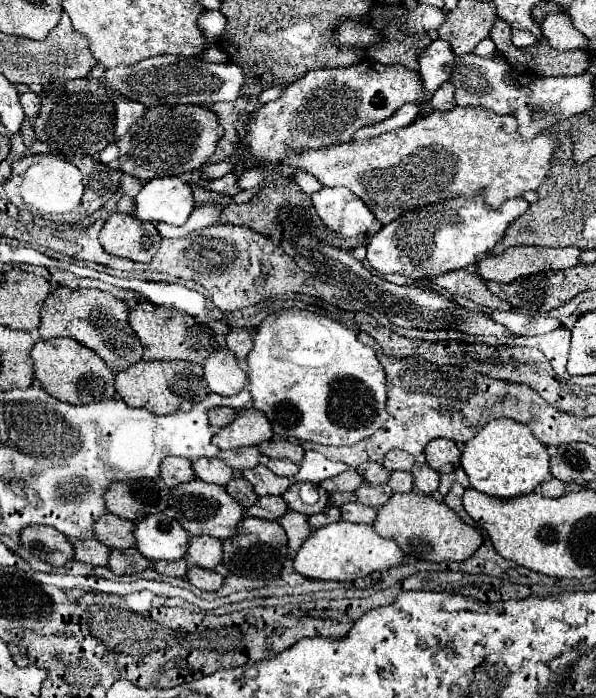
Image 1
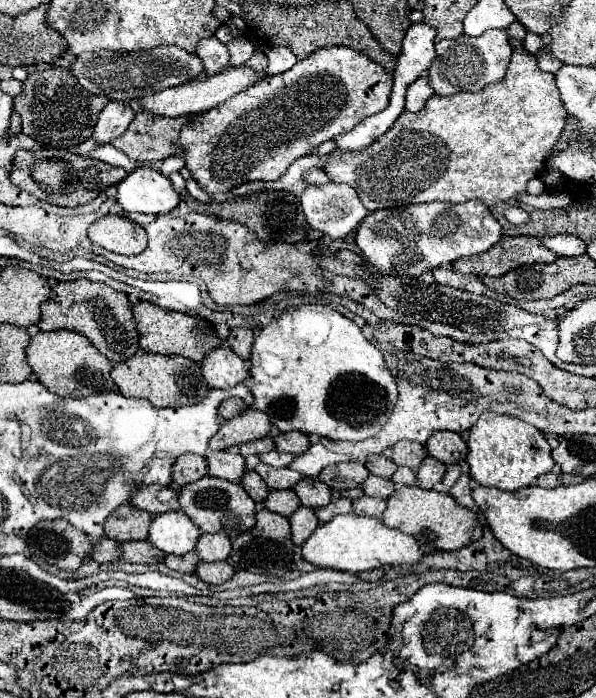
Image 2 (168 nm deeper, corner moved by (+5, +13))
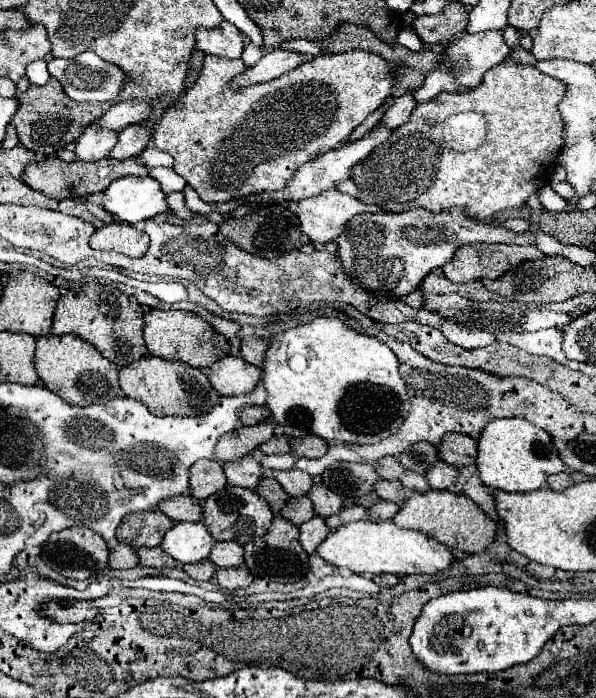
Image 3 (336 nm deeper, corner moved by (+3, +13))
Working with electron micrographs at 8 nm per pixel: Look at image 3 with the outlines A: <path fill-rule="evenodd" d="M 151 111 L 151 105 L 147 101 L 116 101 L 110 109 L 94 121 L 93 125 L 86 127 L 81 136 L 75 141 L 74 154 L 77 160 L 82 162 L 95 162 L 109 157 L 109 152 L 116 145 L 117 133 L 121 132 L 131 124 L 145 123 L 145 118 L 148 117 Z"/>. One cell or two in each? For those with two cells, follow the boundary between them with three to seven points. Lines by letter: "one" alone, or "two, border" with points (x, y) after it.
A: two, border (93, 125), (101, 129), (112, 129), (116, 133)

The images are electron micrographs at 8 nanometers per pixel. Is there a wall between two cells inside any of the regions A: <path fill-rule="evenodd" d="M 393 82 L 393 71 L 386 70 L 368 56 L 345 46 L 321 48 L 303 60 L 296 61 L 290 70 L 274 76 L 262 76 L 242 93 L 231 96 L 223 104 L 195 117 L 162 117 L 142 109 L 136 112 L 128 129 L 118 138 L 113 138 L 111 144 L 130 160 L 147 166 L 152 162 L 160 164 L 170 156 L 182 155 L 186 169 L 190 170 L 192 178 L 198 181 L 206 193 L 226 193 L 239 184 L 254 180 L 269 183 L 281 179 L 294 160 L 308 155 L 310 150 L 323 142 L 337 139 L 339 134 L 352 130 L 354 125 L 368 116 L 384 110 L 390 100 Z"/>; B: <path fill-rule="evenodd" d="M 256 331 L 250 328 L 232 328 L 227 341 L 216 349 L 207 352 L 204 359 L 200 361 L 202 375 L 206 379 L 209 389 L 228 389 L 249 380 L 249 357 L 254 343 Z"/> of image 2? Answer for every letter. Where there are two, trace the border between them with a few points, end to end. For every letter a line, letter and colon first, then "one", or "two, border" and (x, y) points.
A: two, border (193, 117), (181, 129), (176, 139), (176, 142), (183, 149), (182, 154)
B: two, border (226, 342), (235, 353), (248, 361)

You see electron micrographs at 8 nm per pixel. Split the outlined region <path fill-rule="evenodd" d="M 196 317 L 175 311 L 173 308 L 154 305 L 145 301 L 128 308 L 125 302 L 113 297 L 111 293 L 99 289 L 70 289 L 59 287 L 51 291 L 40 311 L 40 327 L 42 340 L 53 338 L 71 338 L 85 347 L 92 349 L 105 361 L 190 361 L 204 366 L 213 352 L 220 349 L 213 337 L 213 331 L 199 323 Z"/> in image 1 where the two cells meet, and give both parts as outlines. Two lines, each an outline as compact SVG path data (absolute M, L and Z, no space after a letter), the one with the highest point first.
M59 287L51 291L40 311L42 340L71 338L92 349L105 361L142 361L143 345L129 325L130 308L111 293L99 289Z
M145 301L130 308L128 315L131 325L141 345L143 345L142 360L144 361L190 361L204 366L213 352L220 349L213 337L213 331L199 323L196 317L175 311L173 308L154 305Z

